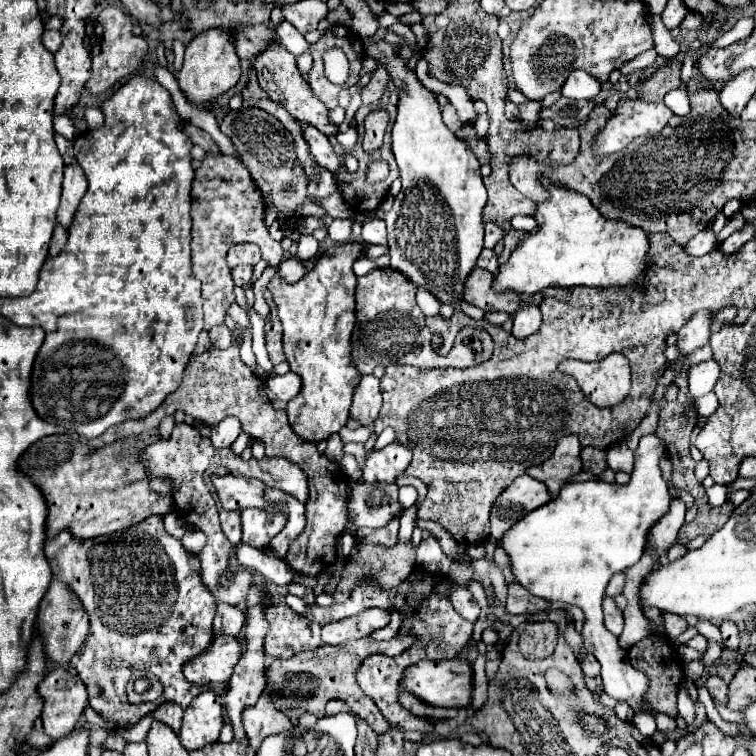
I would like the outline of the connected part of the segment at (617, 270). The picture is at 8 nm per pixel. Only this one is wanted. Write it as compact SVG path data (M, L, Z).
M539 178L541 186L547 188L549 196L547 200L539 202L535 208L533 218L537 220L537 228L531 230L523 240L519 240L517 248L509 256L505 264L499 266L499 270L493 274L493 290L497 292L517 292L525 296L539 294L545 288L553 286L599 286L599 288L615 288L623 290L625 286L643 284L645 270L647 270L647 258L649 258L649 242L647 234L641 228L627 226L621 220L605 220L597 212L597 208L585 198L583 194L577 194L575 190L569 190L561 184L549 182Z

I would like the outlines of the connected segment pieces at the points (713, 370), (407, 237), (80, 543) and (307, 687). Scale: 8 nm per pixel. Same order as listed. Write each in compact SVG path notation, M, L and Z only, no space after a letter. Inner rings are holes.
M715 360L709 362L701 362L695 364L693 368L689 368L689 390L693 392L693 398L701 398L705 394L709 394L719 378L719 364Z
M365 38L365 54L373 58L377 64L385 66L395 88L399 90L397 102L397 120L393 124L393 154L401 172L401 192L395 196L395 204L389 212L377 210L375 214L385 220L389 234L389 254L391 268L405 274L413 284L425 286L439 302L453 304L455 310L463 304L463 284L469 272L475 268L475 262L483 250L483 218L481 212L487 202L487 190L483 186L483 178L479 172L479 160L467 146L463 138L457 138L441 118L441 106L437 104L437 94L427 90L417 78L415 70L407 66L407 60L399 54L397 44L367 42Z
M149 516L141 524L121 530L119 534L115 532L91 540L77 540L69 532L61 532L45 542L45 556L53 578L61 578L61 582L69 584L89 614L89 634L81 650L71 658L71 666L87 686L89 704L103 716L103 720L116 727L127 725L131 703L125 698L125 686L135 672L155 674L165 688L163 700L173 700L181 708L187 708L189 702L203 692L201 686L183 678L183 664L209 648L217 604L199 578L199 558L189 554L177 538L165 532L161 516Z
M397 636L387 642L371 642L369 638L363 638L363 640L347 642L347 646L317 648L313 652L301 652L289 660L275 658L267 670L271 694L289 700L289 712L285 714L291 720L297 720L303 712L311 712L317 718L321 718L325 714L325 704L329 700L343 700L353 710L353 714L361 716L377 734L385 734L385 730L389 730L389 722L383 718L381 710L377 710L377 704L357 686L357 680L355 680L357 666L361 666L363 658L369 654L397 656L403 650L407 650L413 642L417 640L411 636Z

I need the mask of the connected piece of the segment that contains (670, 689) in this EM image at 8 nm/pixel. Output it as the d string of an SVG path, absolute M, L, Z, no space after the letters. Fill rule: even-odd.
M649 634L647 638L643 638L631 646L627 650L627 656L637 670L645 672L651 678L651 686L647 692L647 700L649 700L651 708L655 712L677 718L677 688L685 680L685 672L683 672L683 658L677 652L677 646L671 644L671 638L665 634Z

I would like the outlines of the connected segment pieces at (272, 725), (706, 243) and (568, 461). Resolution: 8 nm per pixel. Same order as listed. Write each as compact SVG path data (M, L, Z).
M261 694L259 702L253 708L247 708L243 712L243 724L245 724L245 732L249 738L249 746L257 752L263 738L271 736L271 734L281 734L287 730L293 730L291 720L283 714L277 712L273 708L273 702L269 698L271 694Z
M707 228L707 230L703 230L703 232L699 232L697 236L693 236L685 246L685 252L689 254L689 256L693 256L693 258L697 258L697 256L703 256L703 254L707 254L707 252L711 252L713 248L717 248L717 240L715 240L715 232L711 230L711 228Z
M569 434L565 438L561 438L561 442L557 444L555 452L551 454L549 460L543 462L543 466L535 466L529 470L529 474L541 482L545 482L545 486L549 488L551 496L557 498L561 486L575 474L581 472L581 444L577 440L575 434Z

